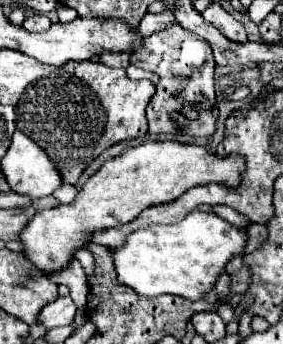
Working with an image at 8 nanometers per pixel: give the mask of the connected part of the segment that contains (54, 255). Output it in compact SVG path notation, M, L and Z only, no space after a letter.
M147 141L139 147L131 147L123 155L105 161L103 167L85 183L85 187L79 191L79 195L75 197L75 201L71 205L59 205L57 209L39 211L29 221L29 225L21 233L21 241L27 247L25 257L33 263L33 267L37 267L39 273L59 271L69 265L75 249L79 249L87 241L91 241L91 235L97 229L121 227L121 225L133 221L143 209L147 209L151 205L163 205L163 203L175 201L177 197L181 197L181 193L185 193L187 189L197 187L197 185L219 183L219 185L227 185L229 189L231 187L235 189L241 183L243 173L245 173L245 159L237 157L235 153L233 153L233 157L217 157L217 153L211 153L205 147L183 145L183 143L175 143L175 141L163 141L163 143Z

